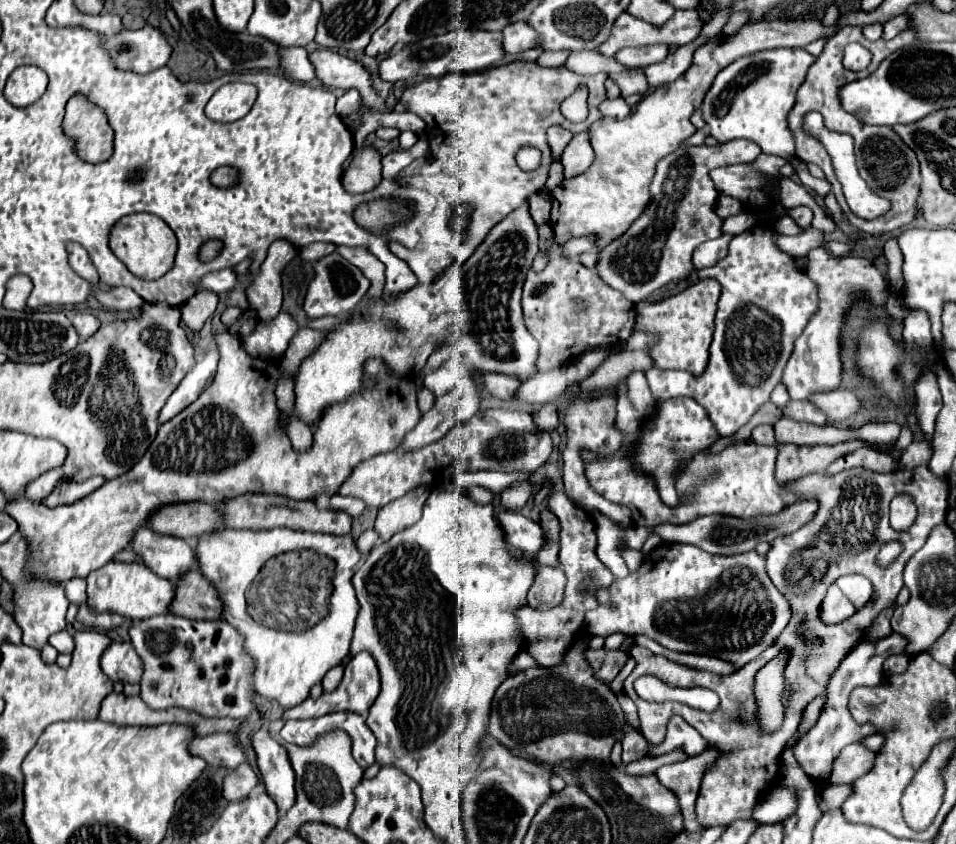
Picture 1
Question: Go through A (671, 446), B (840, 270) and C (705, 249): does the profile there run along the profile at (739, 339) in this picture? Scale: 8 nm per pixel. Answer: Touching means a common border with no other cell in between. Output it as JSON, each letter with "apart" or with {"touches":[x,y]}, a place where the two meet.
{"A":{"touches":[700,405]},"B":{"touches":[806,324]},"C":{"touches":[721,259]}}

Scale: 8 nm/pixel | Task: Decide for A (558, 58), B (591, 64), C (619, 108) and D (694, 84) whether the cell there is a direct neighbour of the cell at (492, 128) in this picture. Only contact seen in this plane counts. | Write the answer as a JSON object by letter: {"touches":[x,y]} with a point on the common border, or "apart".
{"A":{"touches":[548,66]},"B":{"touches":[585,74]},"C":{"touches":[599,107]},"D":{"touches":[595,121]}}

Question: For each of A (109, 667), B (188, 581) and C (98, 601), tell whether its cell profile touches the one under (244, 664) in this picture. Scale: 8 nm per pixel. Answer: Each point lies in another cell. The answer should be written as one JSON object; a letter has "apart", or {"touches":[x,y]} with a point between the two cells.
{"A":{"touches":[140,659]},"B":{"touches":[194,619]},"C":{"touches":[149,617]}}

